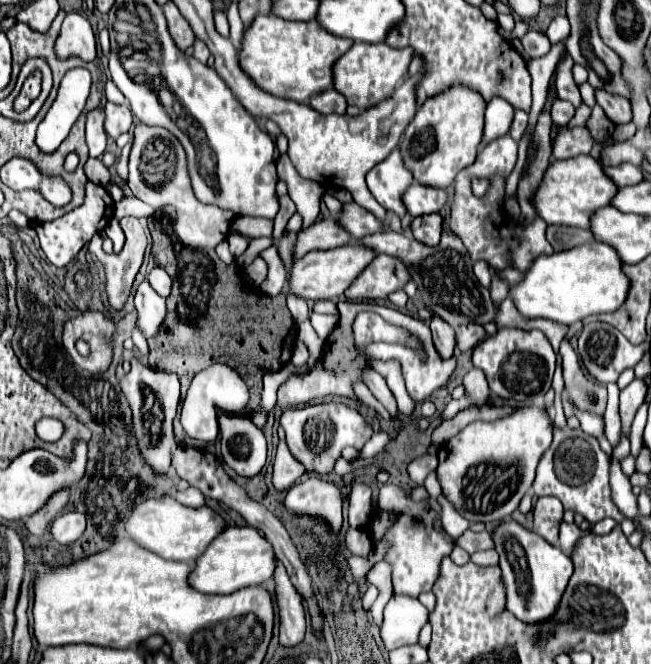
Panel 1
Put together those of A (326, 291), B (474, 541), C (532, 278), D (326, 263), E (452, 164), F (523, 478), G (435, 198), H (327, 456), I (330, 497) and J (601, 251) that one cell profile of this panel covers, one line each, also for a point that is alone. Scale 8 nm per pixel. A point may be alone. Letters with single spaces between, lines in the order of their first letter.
A D
B
C J
E
F
G
H
I

